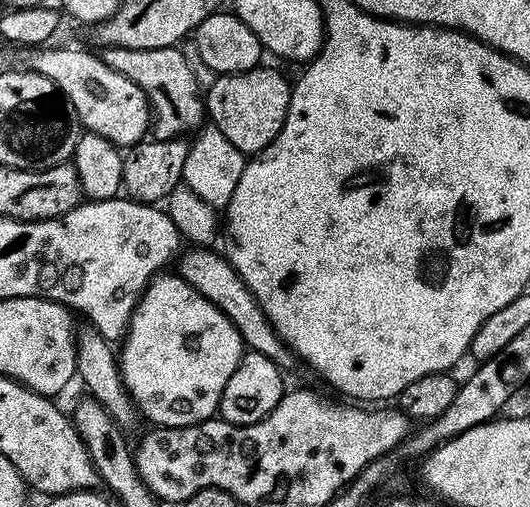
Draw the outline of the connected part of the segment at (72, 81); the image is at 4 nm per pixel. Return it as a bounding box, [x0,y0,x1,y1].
[23,47,151,147]

